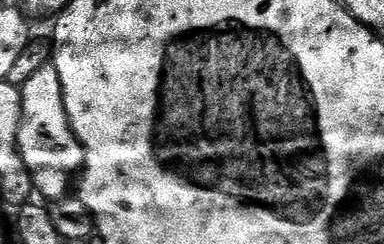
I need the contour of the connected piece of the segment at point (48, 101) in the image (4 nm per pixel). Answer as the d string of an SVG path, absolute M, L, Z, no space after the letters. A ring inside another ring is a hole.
M48 63L31 75L30 80L20 88L20 93L24 116L20 119L18 146L22 162L26 162L32 175L33 189L39 195L41 192L45 196L43 199L48 202L65 199L69 195L68 183L71 180L73 183L74 177L83 169L84 148L70 126L70 118L64 105L64 91L55 63Z

